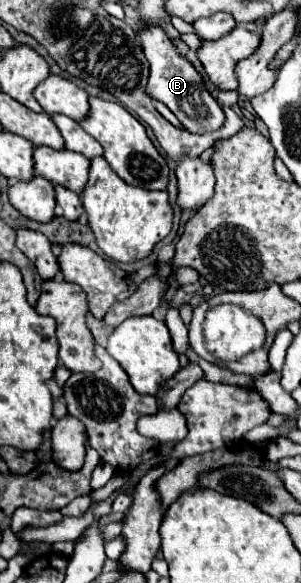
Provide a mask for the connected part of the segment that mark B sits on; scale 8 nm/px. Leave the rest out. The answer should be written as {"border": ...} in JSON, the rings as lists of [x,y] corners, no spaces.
{"border":[[[160,25],[142,27],[138,31],[138,35],[142,41],[144,55],[150,63],[150,79],[148,79],[150,97],[162,101],[178,117],[178,121],[182,123],[182,127],[186,131],[198,133],[198,135],[218,131],[226,119],[224,111],[218,105],[218,101],[204,87],[204,81],[202,81],[200,73],[194,69],[194,65],[174,51],[172,41],[166,37],[166,33],[160,29]]]}

